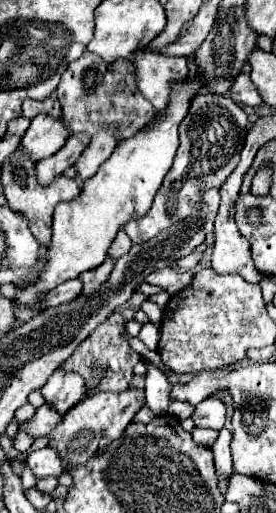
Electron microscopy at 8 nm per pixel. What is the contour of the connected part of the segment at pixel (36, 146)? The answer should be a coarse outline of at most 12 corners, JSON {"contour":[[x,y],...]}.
{"contour":[[40,113],[20,141],[32,163],[54,155],[70,133]]}

